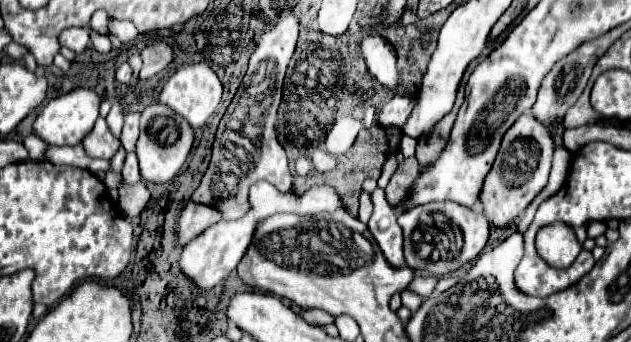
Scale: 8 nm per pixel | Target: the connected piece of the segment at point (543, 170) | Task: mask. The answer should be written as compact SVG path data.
M525 113L515 125L505 133L497 159L483 181L479 199L483 203L483 211L491 223L491 227L505 227L513 219L517 219L527 205L535 199L535 195L547 185L547 177L551 171L555 143L551 139L549 129L541 125L533 115Z

